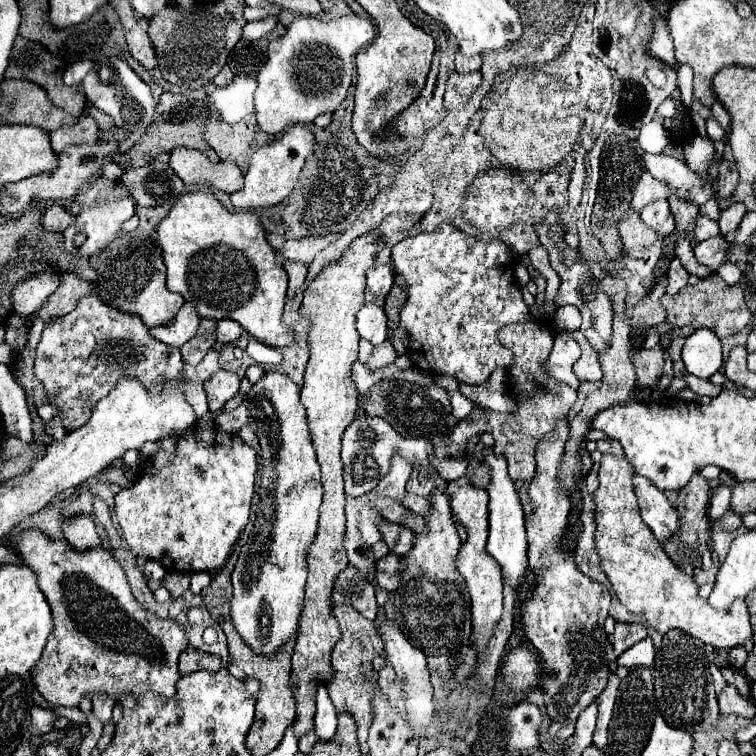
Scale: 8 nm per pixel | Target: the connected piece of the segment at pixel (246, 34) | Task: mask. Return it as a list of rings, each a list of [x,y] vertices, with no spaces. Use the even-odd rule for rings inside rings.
[[[269,16],[265,20],[257,20],[257,22],[247,22],[243,28],[243,38],[245,40],[259,40],[263,38],[267,32],[271,32],[277,24],[275,16]]]

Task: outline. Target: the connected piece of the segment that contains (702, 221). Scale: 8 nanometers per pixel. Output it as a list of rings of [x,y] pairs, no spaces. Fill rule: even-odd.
[[[697,216],[695,222],[693,222],[693,230],[689,232],[691,240],[697,244],[697,242],[703,242],[711,236],[719,236],[719,226],[715,220],[707,218],[707,216]]]

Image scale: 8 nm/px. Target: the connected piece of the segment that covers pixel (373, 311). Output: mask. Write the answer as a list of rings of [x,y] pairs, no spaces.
[[[379,300],[365,302],[357,312],[357,330],[361,338],[369,340],[373,346],[387,340],[387,316]]]

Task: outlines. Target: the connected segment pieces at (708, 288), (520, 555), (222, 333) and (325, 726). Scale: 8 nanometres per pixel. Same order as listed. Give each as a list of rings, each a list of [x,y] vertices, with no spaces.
[[[713,274],[695,286],[687,284],[679,294],[673,294],[673,296],[665,294],[661,302],[663,302],[663,308],[667,310],[667,322],[673,328],[683,328],[683,326],[691,326],[695,330],[697,328],[709,328],[719,338],[737,334],[741,328],[745,328],[749,324],[749,320],[753,316],[749,312],[749,308],[745,310],[741,286],[739,284],[727,286],[719,274]]]
[[[491,448],[483,450],[485,464],[491,466],[491,484],[487,488],[489,494],[489,540],[487,540],[487,552],[499,562],[503,580],[513,586],[513,590],[519,588],[519,584],[525,580],[529,572],[529,558],[527,558],[527,538],[525,538],[525,524],[523,524],[523,506],[519,502],[519,496],[515,492],[515,484],[507,474],[507,464],[503,458],[495,458]]]
[[[219,320],[217,322],[217,340],[221,344],[233,344],[241,336],[243,328],[233,320]]]
[[[321,684],[317,688],[317,714],[315,714],[315,734],[319,742],[327,742],[335,736],[337,730],[337,712],[329,700],[327,688]]]

